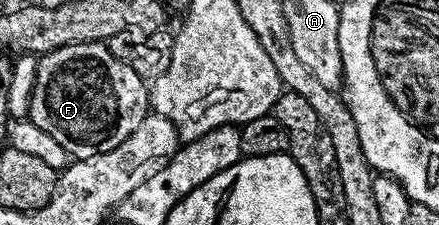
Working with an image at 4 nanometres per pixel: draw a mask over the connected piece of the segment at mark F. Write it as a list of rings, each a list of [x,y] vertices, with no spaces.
[[[106,42],[74,43],[73,45],[65,45],[61,49],[53,49],[48,55],[38,56],[36,81],[32,89],[29,118],[32,123],[37,125],[37,129],[45,129],[45,133],[49,133],[49,137],[55,138],[57,145],[61,145],[66,149],[68,156],[75,159],[88,159],[94,155],[109,153],[109,149],[117,149],[117,145],[121,145],[121,141],[125,141],[125,137],[129,137],[129,133],[133,133],[133,129],[137,129],[137,125],[141,125],[141,121],[147,114],[149,114],[148,84],[137,73],[133,73],[133,69],[129,69],[129,65],[125,65],[125,61],[113,57],[113,53],[107,48]]]

